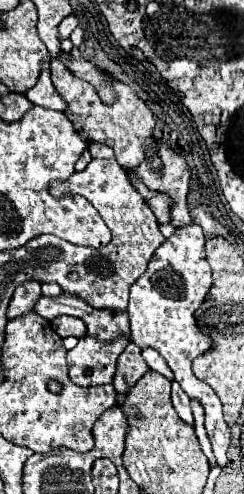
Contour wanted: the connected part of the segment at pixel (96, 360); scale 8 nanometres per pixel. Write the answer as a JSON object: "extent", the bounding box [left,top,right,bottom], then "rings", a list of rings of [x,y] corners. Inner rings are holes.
{"extent":[66,336,125,387],"rings":[[[89,336],[79,338],[79,344],[66,356],[70,380],[81,387],[112,384],[117,358],[125,346],[125,338],[111,344]]]}

